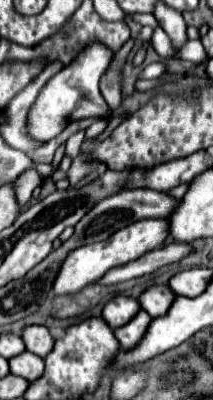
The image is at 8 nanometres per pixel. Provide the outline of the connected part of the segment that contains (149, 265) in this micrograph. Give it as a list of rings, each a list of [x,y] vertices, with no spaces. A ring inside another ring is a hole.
[[[180,242],[166,244],[162,248],[156,248],[148,254],[144,254],[140,260],[132,260],[132,264],[112,268],[112,272],[104,274],[104,280],[100,280],[100,284],[104,284],[104,286],[118,284],[118,282],[124,282],[124,280],[130,280],[130,278],[138,278],[142,274],[150,274],[150,272],[154,272],[162,266],[168,266],[172,262],[182,260],[190,252],[192,252],[192,248],[188,244],[180,244]]]

